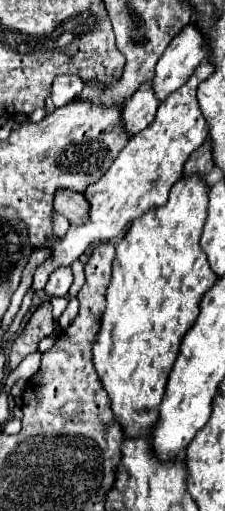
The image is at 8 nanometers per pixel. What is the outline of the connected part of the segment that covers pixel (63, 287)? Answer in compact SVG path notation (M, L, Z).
M63 267L63 269L57 269L53 271L53 275L49 277L47 285L45 285L45 293L49 297L65 297L69 287L73 283L73 273L71 273L71 267Z

